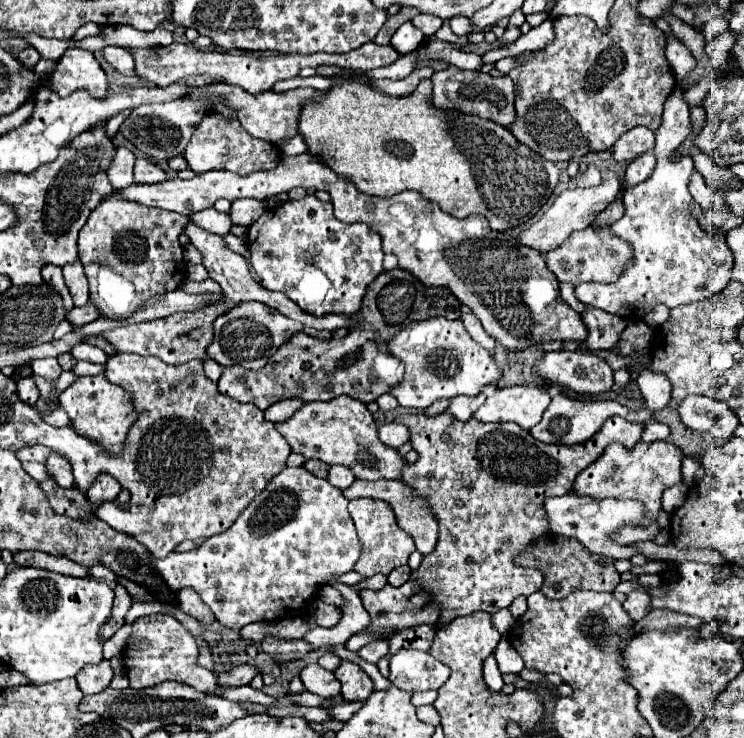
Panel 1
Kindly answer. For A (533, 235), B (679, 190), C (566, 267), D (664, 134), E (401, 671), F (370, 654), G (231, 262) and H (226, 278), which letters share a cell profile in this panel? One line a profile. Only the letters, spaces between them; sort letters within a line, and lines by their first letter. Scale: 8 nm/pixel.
A
B D
C
E
F
G H

